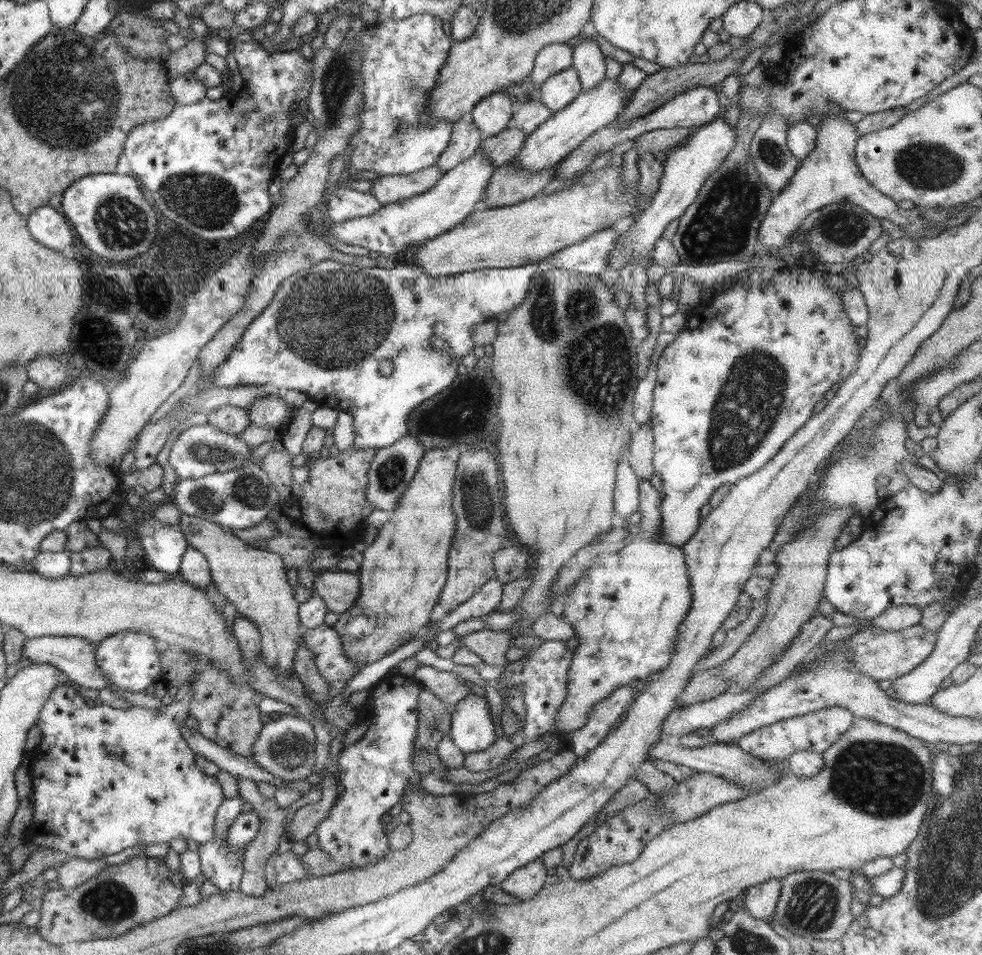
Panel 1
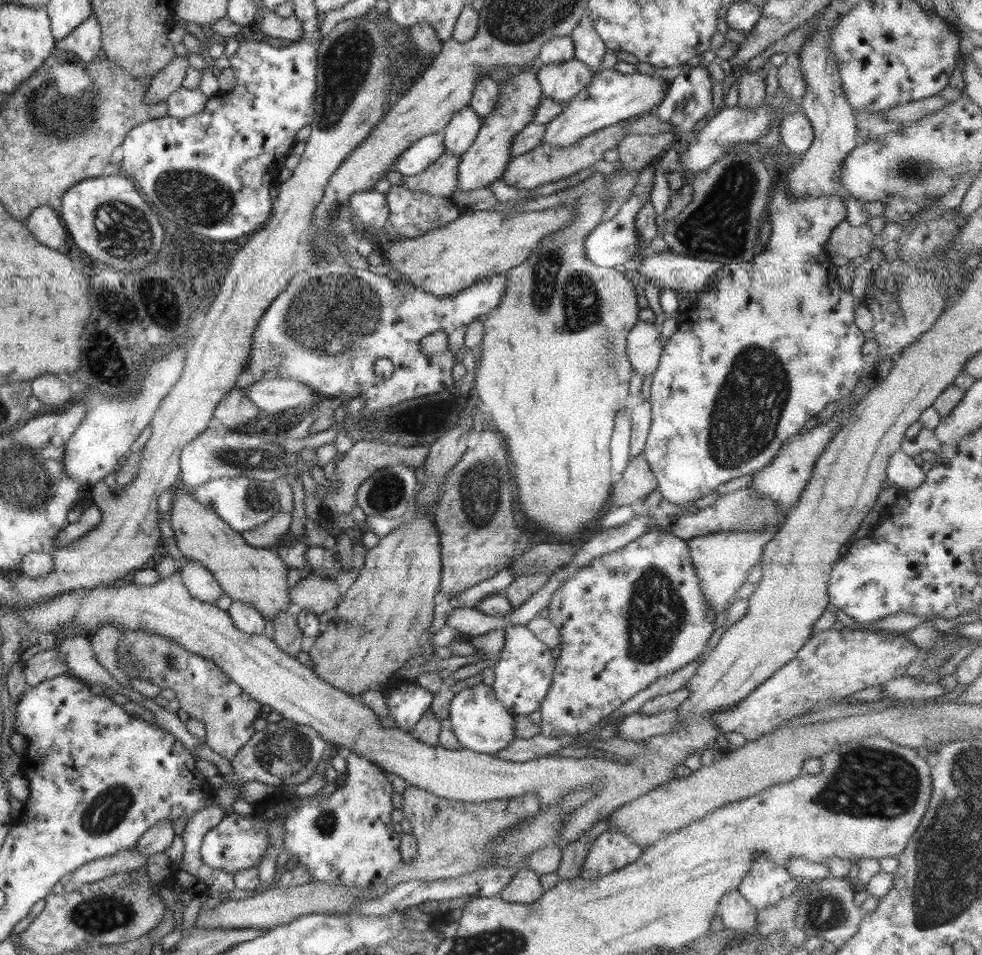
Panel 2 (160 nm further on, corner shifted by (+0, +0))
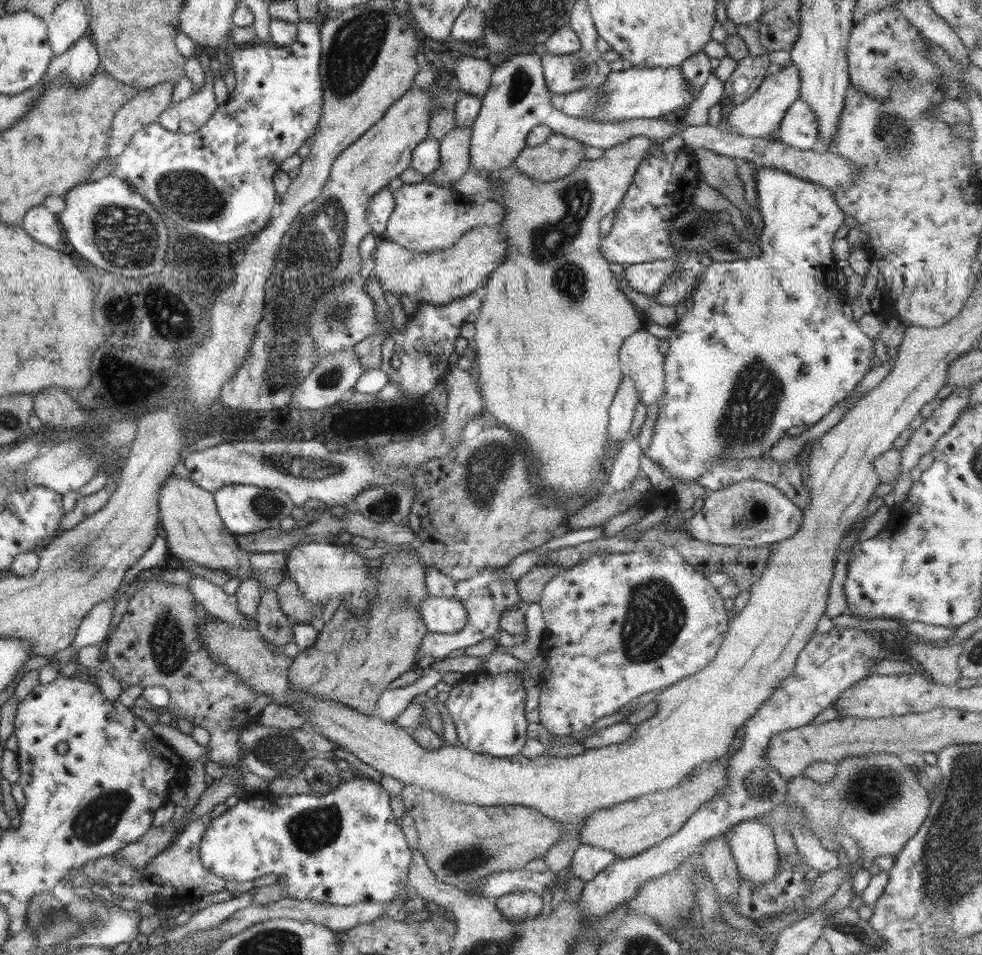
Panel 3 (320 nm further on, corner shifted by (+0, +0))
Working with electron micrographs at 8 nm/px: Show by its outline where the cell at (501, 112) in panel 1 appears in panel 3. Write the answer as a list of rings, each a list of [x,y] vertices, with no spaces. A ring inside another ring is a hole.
[[[481,54],[476,58],[459,55],[455,58],[452,73],[458,89],[482,100],[491,83],[493,63]]]

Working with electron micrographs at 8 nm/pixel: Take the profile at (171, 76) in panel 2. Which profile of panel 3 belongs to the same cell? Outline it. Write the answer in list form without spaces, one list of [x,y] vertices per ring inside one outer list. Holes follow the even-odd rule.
[[[163,82],[139,91],[116,111],[111,122],[107,149],[110,157],[115,160],[120,158],[125,146],[137,130],[157,122],[158,115],[172,103],[172,92],[175,86],[176,84],[171,82]]]

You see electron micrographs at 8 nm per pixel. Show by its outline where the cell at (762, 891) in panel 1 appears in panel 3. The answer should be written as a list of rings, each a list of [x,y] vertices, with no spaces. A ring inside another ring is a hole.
[[[754,817],[738,823],[728,833],[728,841],[730,841],[731,856],[737,865],[739,880],[748,882],[750,886],[764,886],[764,882],[770,882],[778,874],[780,861],[778,861],[777,845],[771,828],[764,821]]]

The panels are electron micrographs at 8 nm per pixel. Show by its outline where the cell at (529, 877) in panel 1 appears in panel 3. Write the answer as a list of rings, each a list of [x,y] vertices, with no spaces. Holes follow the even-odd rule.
[[[532,891],[512,892],[496,899],[496,907],[508,921],[526,921],[542,913],[543,900]]]

